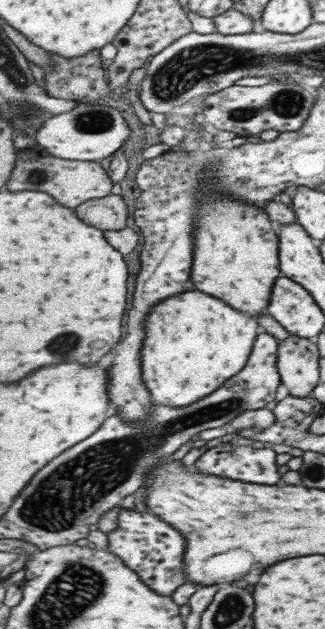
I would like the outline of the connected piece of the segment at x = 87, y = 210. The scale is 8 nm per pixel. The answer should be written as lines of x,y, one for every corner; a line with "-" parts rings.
119,194
90,199
79,205
76,211
80,219
104,231
128,228
128,205

